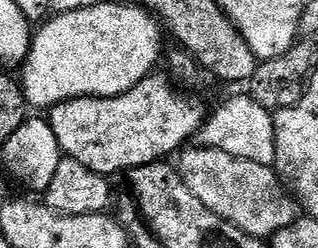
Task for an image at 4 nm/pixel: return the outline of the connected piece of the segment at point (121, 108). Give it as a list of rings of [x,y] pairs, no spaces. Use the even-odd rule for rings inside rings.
[[[159,75],[146,76],[140,84],[120,96],[79,96],[75,100],[63,100],[50,109],[49,119],[53,134],[57,134],[62,155],[89,166],[97,174],[111,178],[114,172],[127,174],[133,168],[166,161],[188,142],[194,141],[199,127],[209,115],[209,108],[197,97],[178,92],[165,77]]]

